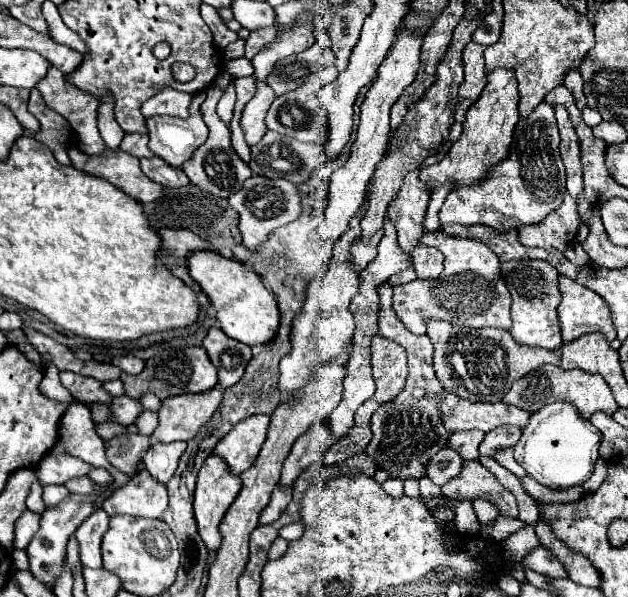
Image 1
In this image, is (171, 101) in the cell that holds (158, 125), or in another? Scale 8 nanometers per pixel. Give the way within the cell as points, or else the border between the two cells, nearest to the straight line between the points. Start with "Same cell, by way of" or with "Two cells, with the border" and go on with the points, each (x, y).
Two cells, with the border (146, 119), (152, 118), (153, 116), (172, 116), (175, 118), (182, 118), (183, 120), (186, 120), (190, 116), (190, 107), (192, 106), (193, 95)

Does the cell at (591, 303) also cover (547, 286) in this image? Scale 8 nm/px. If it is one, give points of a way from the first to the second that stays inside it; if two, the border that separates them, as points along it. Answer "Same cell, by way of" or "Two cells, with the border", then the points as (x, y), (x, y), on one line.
Two cells, with the border (560, 275), (558, 283), (562, 298), (561, 303), (557, 308), (557, 312), (559, 324), (561, 327), (562, 341), (564, 343)

